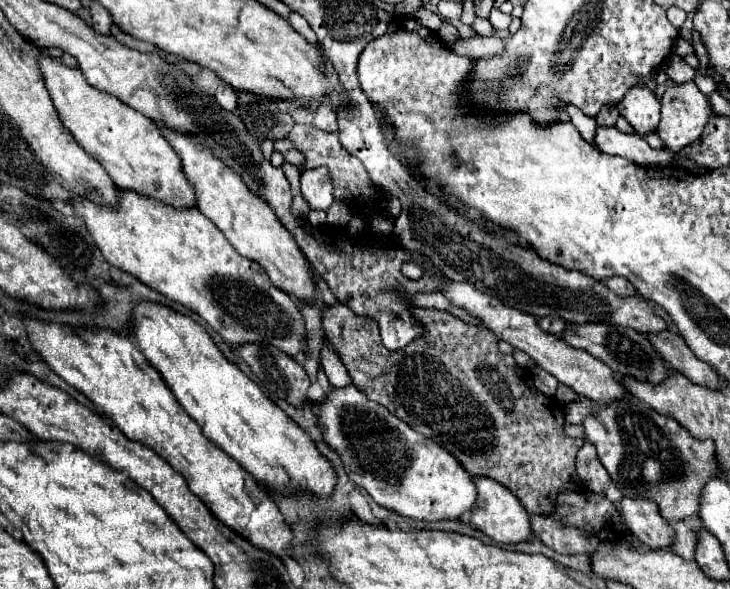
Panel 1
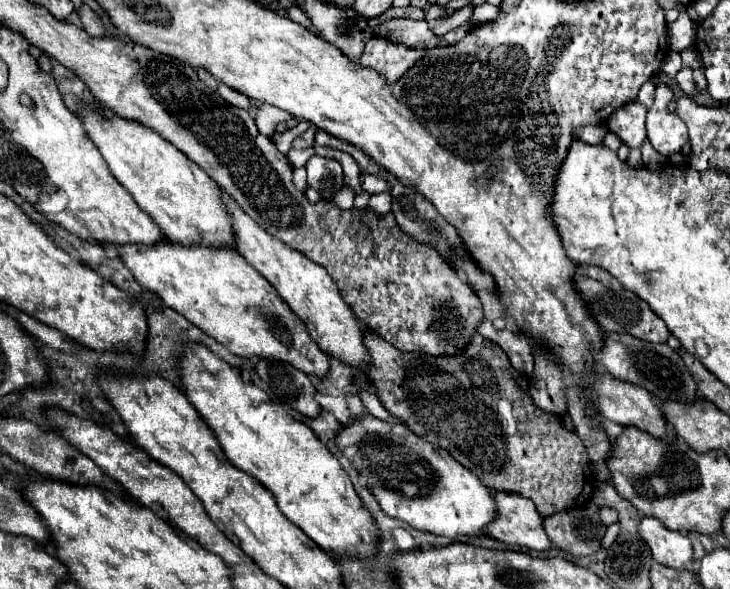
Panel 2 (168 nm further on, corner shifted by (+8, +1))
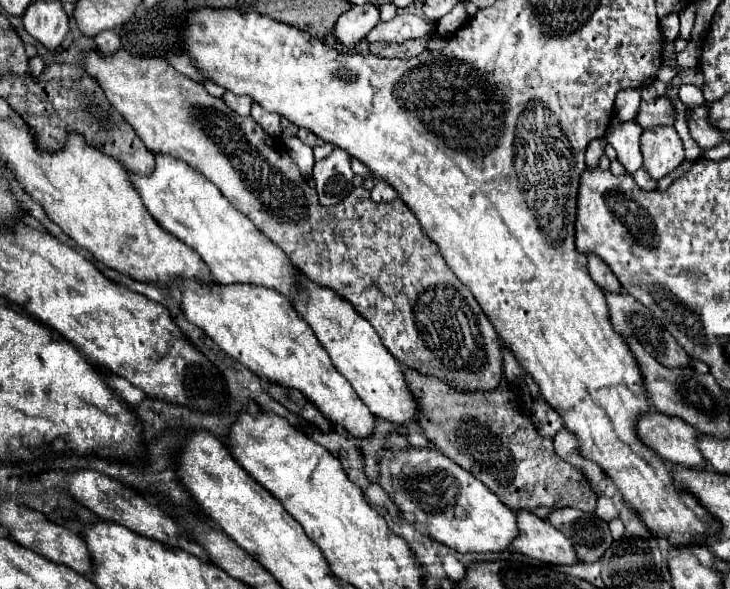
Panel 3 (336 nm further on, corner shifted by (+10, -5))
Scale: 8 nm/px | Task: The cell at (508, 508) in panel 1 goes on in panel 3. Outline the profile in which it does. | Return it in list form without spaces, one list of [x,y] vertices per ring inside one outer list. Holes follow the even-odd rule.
[[[516,510],[518,536],[512,540],[512,548],[544,564],[574,564],[576,552],[570,540],[552,528],[550,522],[534,516],[532,512]]]

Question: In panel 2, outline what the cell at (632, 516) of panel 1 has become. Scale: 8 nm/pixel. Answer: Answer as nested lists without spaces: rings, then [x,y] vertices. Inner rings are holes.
[[[642,518],[640,536],[648,542],[652,550],[652,558],[668,568],[696,572],[692,544],[684,538],[682,532],[672,532],[662,526],[656,518]]]

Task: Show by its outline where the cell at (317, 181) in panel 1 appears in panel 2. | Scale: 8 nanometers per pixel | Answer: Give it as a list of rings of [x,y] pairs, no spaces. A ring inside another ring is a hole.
[[[312,156],[306,162],[308,186],[312,186],[324,200],[332,200],[344,186],[342,164],[334,158]]]

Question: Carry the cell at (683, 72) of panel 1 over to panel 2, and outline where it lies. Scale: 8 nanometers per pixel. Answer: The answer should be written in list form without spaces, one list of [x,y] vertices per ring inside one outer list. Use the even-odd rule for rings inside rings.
[[[682,66],[680,72],[676,74],[676,82],[678,86],[684,90],[684,94],[696,94],[694,90],[694,80],[692,80],[692,68],[690,66]]]

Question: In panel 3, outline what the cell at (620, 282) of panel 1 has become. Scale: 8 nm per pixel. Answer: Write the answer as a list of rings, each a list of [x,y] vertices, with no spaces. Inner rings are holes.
[[[588,256],[588,272],[604,292],[620,292],[622,290],[618,278],[612,276],[610,268],[602,260],[598,260],[598,256]]]

